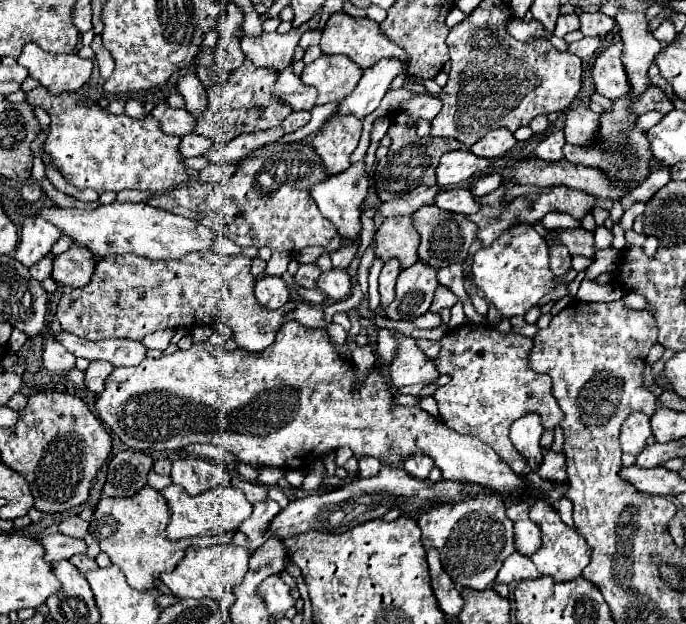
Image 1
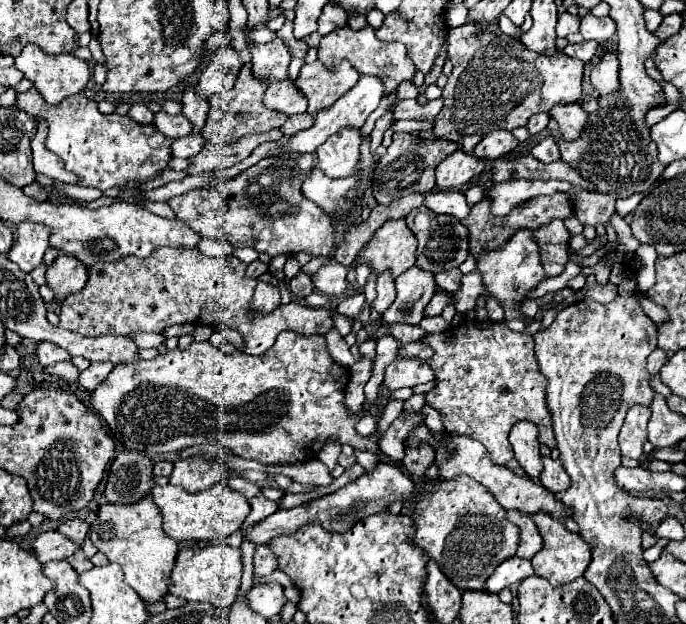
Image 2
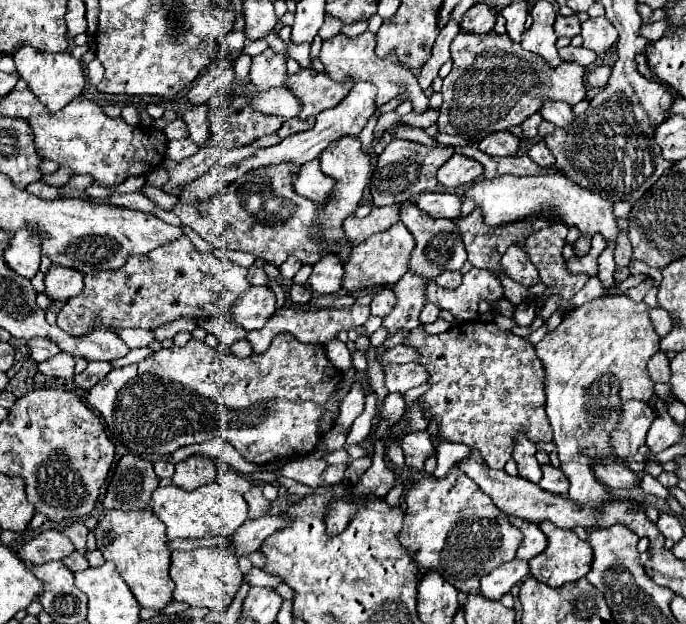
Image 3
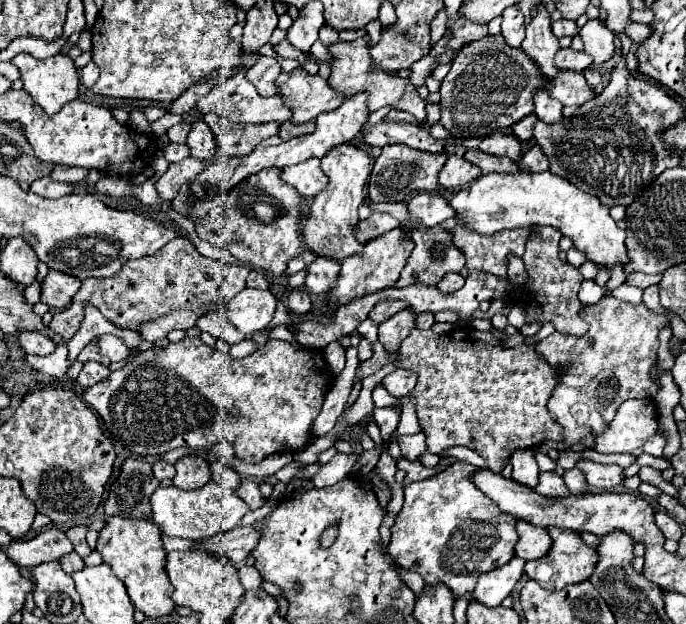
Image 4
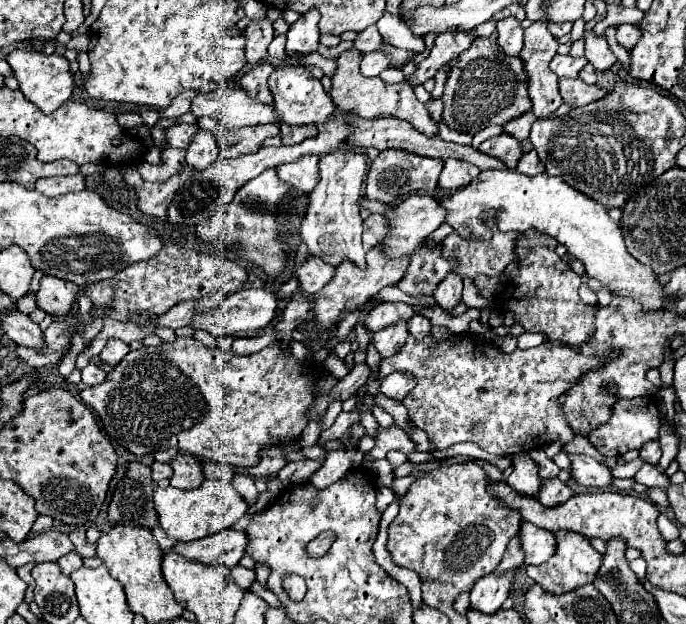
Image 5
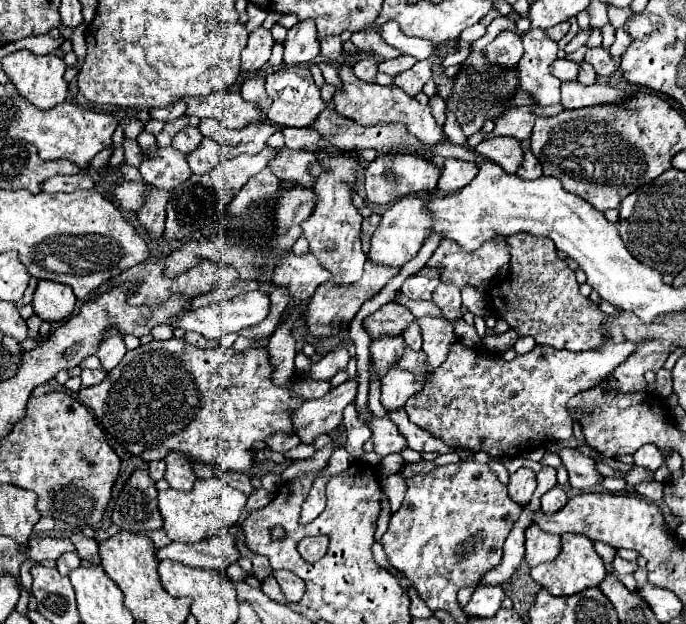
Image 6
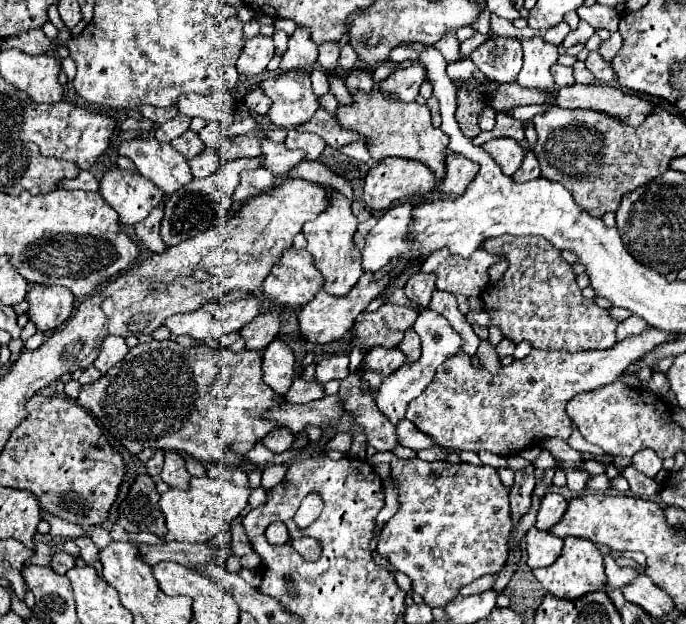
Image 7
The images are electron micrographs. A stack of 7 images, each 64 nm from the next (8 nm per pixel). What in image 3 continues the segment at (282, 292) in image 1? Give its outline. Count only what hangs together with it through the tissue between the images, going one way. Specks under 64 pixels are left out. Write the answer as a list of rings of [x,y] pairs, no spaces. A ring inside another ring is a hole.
[[[252,286],[232,308],[234,320],[244,330],[254,330],[264,326],[268,316],[276,310],[276,296],[270,286]]]

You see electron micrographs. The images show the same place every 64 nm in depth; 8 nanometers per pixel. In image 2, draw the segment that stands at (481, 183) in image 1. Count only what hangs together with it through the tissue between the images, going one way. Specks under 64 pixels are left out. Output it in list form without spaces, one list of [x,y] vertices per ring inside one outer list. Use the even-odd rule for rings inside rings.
[[[486,182],[486,184],[474,184],[474,186],[470,186],[470,188],[466,190],[466,198],[468,198],[468,204],[470,204],[470,206],[474,206],[476,202],[480,202],[480,200],[484,198],[488,184],[492,184],[492,182]]]

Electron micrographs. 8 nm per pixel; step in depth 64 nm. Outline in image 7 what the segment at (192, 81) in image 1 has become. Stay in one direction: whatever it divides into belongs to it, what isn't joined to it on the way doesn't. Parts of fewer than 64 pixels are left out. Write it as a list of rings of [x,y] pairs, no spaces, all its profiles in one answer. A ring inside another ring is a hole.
[[[204,148],[204,152],[200,152],[198,156],[194,156],[190,160],[190,168],[192,168],[192,174],[194,178],[206,178],[208,174],[212,174],[216,168],[220,166],[220,156],[216,152],[216,148]]]

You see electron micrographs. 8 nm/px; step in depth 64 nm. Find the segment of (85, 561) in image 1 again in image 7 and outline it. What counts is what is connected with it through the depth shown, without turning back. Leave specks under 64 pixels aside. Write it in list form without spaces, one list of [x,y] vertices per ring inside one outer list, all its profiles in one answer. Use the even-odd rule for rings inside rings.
[[[56,552],[54,556],[52,556],[52,562],[50,562],[50,566],[58,572],[58,574],[66,574],[70,568],[74,568],[76,566],[76,556],[70,556],[70,554],[66,554],[66,552]]]

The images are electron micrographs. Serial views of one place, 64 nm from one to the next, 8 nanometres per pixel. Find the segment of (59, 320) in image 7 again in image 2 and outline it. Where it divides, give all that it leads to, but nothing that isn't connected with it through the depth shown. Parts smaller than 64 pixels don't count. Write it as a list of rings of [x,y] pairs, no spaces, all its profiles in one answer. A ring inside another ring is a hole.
[[[58,256],[46,270],[46,282],[54,290],[56,298],[80,292],[88,280],[88,266],[76,256]]]

